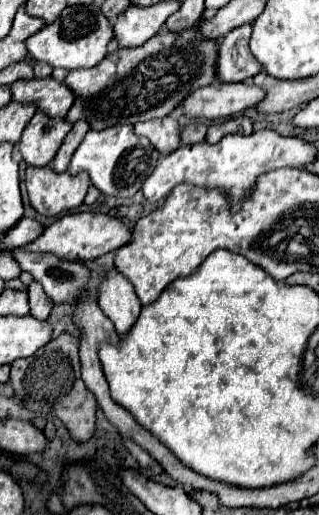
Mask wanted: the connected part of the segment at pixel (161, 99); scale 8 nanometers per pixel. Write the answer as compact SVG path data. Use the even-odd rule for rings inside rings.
M199 19L193 29L181 33L161 31L141 47L117 49L95 67L69 71L63 83L73 89L75 103L65 119L69 123L85 119L91 129L99 131L117 123L135 125L169 115L191 91L215 83L217 41L197 41L197 37L193 37L201 21L203 19Z

